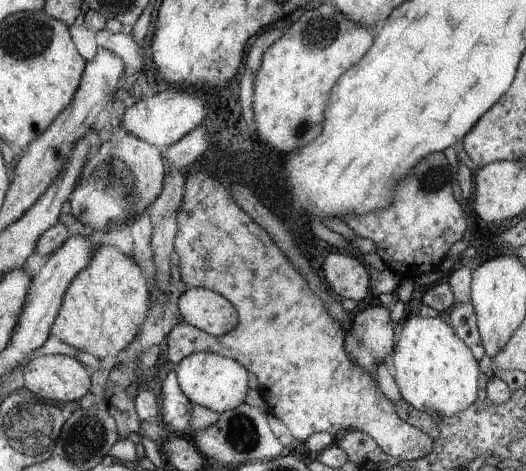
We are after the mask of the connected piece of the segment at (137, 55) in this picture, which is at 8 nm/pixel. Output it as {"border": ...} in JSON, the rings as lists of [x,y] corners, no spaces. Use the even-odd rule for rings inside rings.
{"border":[[[105,28],[96,33],[95,39],[99,48],[108,49],[122,59],[128,73],[143,70],[146,63],[146,59],[144,59],[146,49],[135,43],[131,34],[127,35],[122,32],[112,34]]]}

